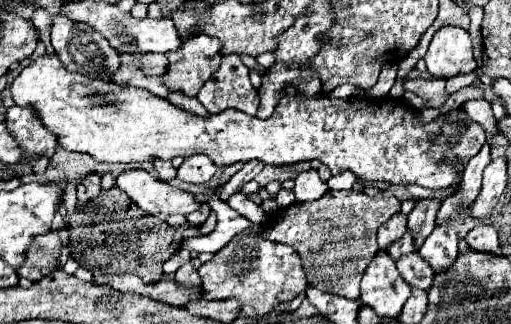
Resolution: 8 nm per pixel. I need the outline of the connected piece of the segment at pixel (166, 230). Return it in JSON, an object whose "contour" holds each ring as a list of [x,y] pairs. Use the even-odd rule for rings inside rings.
{"contour":[[[117,187],[101,191],[95,199],[87,201],[85,205],[77,205],[71,215],[79,215],[79,213],[93,215],[93,223],[69,227],[69,245],[67,245],[69,257],[75,259],[81,267],[89,269],[93,275],[97,275],[97,271],[101,271],[101,275],[133,273],[133,275],[145,279],[145,283],[157,283],[163,277],[163,271],[161,271],[163,261],[167,261],[181,247],[183,225],[171,227],[165,221],[143,213]],[[109,215],[141,215],[141,217],[113,221],[113,219],[109,219]],[[159,223],[161,223],[161,231],[157,231]]]}

